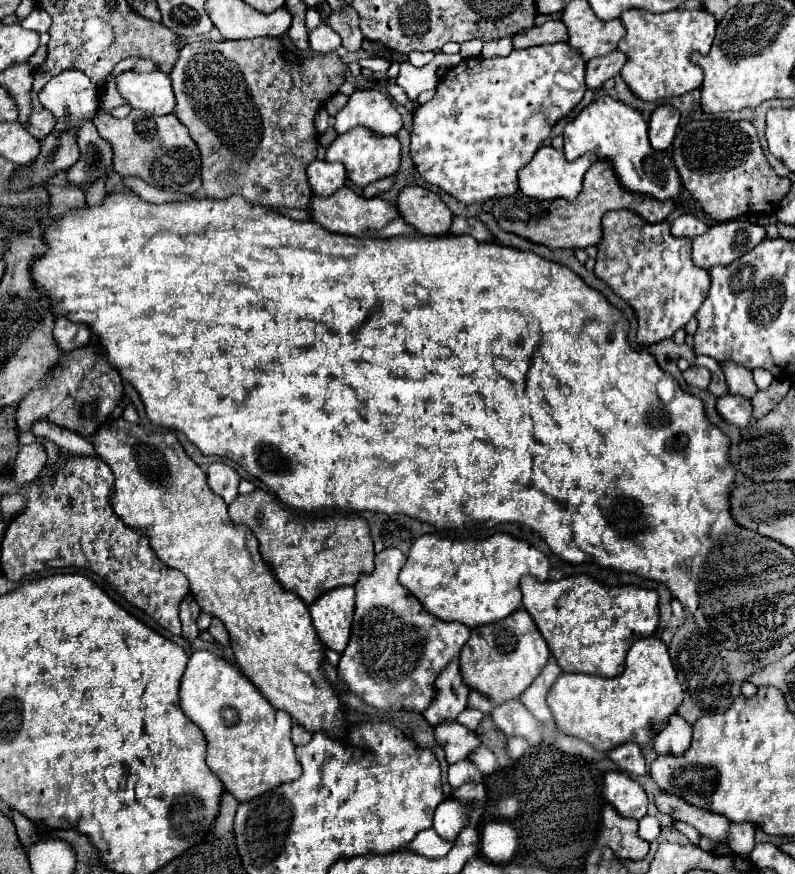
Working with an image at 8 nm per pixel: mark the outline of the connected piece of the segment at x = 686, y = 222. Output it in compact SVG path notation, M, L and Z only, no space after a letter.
M683 213L671 223L671 233L675 237L689 237L689 239L693 239L697 235L703 235L707 229L709 229L709 225L703 219L691 215L691 213Z

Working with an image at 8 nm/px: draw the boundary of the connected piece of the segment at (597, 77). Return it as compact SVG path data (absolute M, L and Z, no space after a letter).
M611 51L607 55L601 55L601 57L587 61L587 71L585 71L587 87L589 89L601 89L601 85L607 79L613 79L615 75L619 75L625 61L627 61L627 57L621 51Z

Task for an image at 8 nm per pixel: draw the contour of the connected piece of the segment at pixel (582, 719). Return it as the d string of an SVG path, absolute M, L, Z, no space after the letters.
M647 637L647 639L635 641L627 653L625 671L617 677L605 679L597 675L561 673L547 693L547 705L553 713L557 729L569 737L587 741L589 745L593 745L597 751L603 751L603 753L609 753L611 749L625 743L635 743L635 745L653 743L657 733L667 723L667 717L675 713L677 707L681 705L681 699L683 699L683 691L677 681L677 673L673 669L667 647L659 637Z

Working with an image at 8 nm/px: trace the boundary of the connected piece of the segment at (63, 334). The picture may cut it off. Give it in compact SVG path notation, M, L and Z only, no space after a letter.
M59 317L53 327L53 341L63 353L67 353L67 351L87 345L91 341L91 331L87 325L71 323L65 317Z

